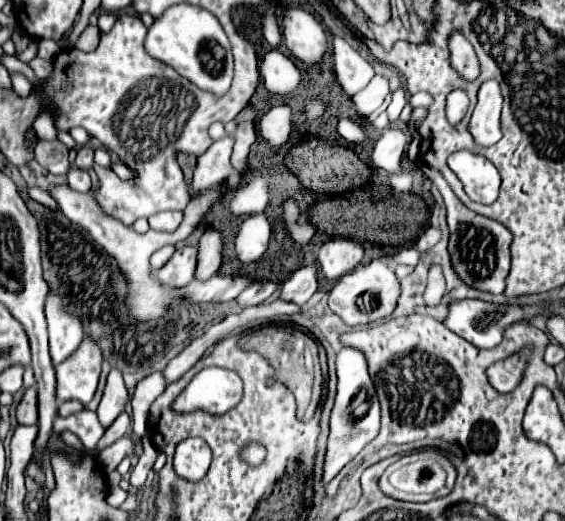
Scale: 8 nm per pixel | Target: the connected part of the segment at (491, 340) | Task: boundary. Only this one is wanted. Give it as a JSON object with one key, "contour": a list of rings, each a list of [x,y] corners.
{"contour":[[[464,299],[464,301],[456,301],[452,303],[450,307],[450,313],[448,313],[448,319],[444,321],[444,325],[454,331],[456,335],[464,337],[466,341],[470,341],[472,345],[480,347],[480,349],[492,349],[500,343],[502,339],[502,333],[508,325],[516,323],[516,321],[528,321],[528,317],[532,315],[548,315],[546,309],[542,309],[540,305],[534,305],[534,307],[512,307],[512,305],[492,305],[492,303],[486,303],[486,301],[478,301],[478,299]]]}

